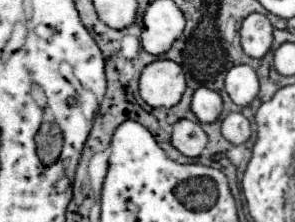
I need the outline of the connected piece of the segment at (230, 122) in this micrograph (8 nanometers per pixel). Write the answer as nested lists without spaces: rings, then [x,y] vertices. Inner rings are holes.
[[[229,113],[223,121],[221,121],[221,133],[227,141],[239,145],[245,143],[251,137],[251,125],[249,119],[241,113]]]

